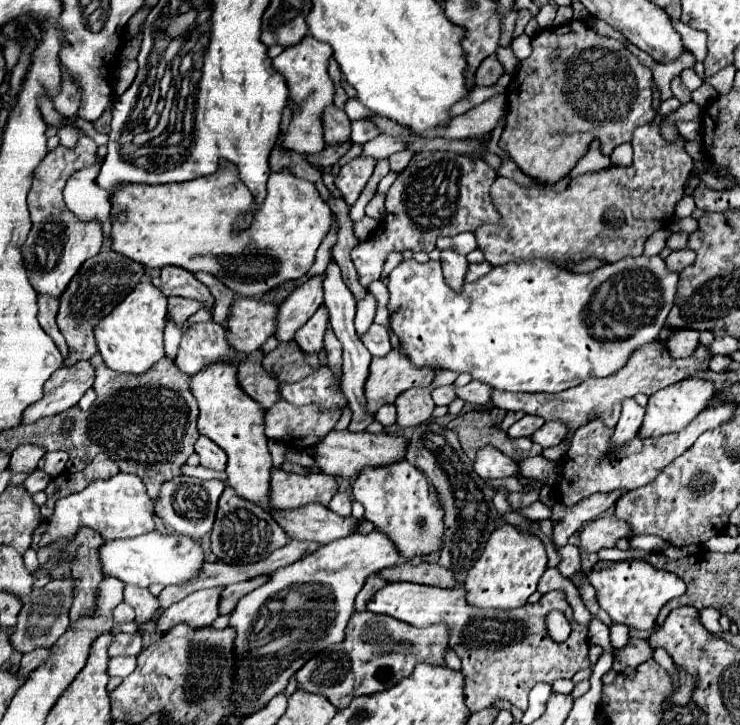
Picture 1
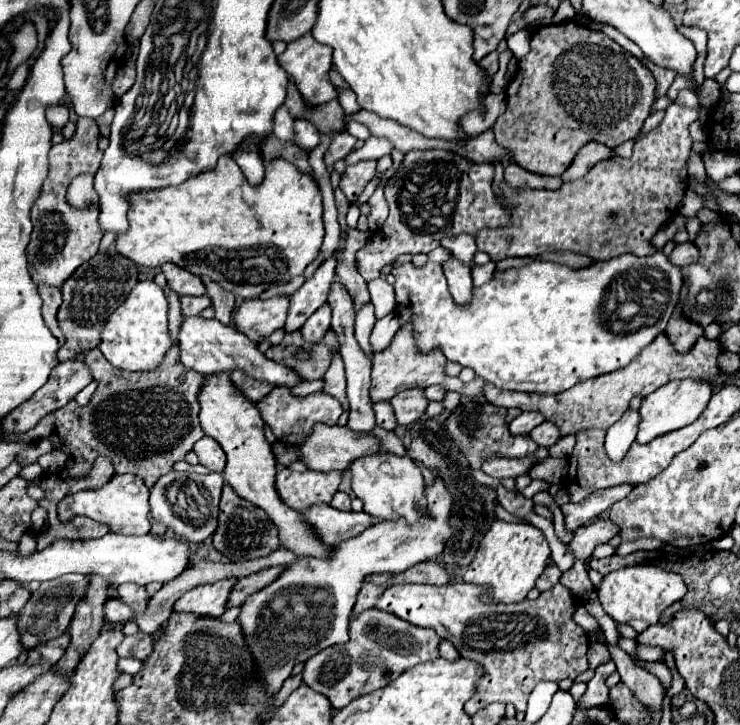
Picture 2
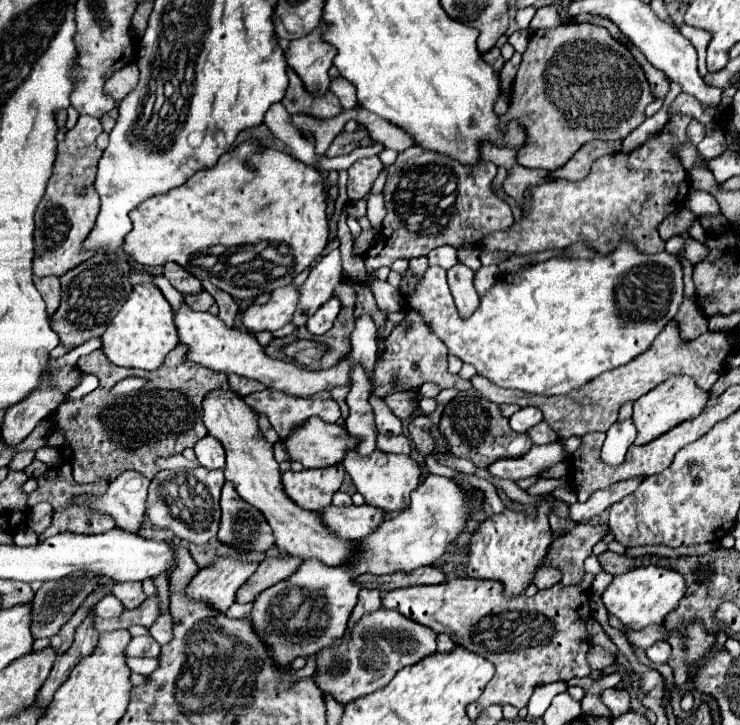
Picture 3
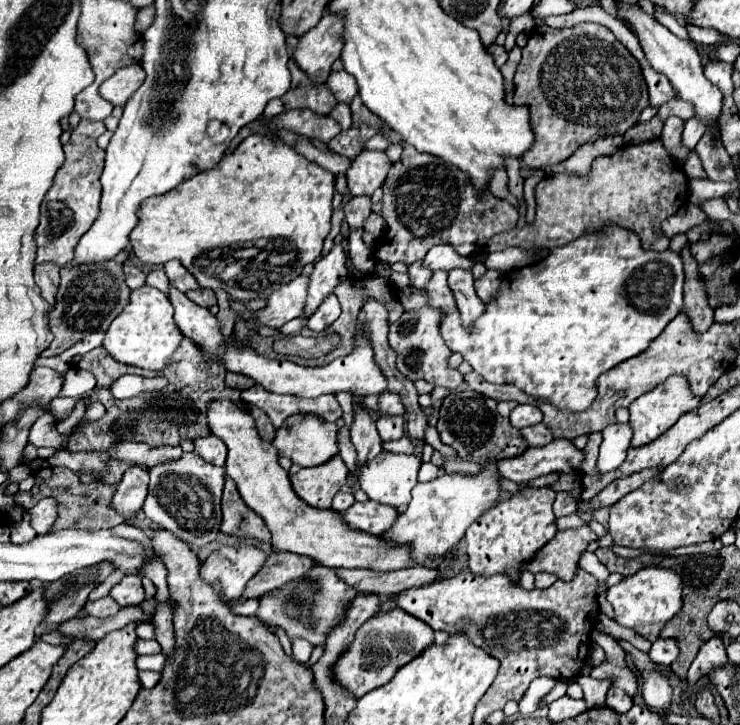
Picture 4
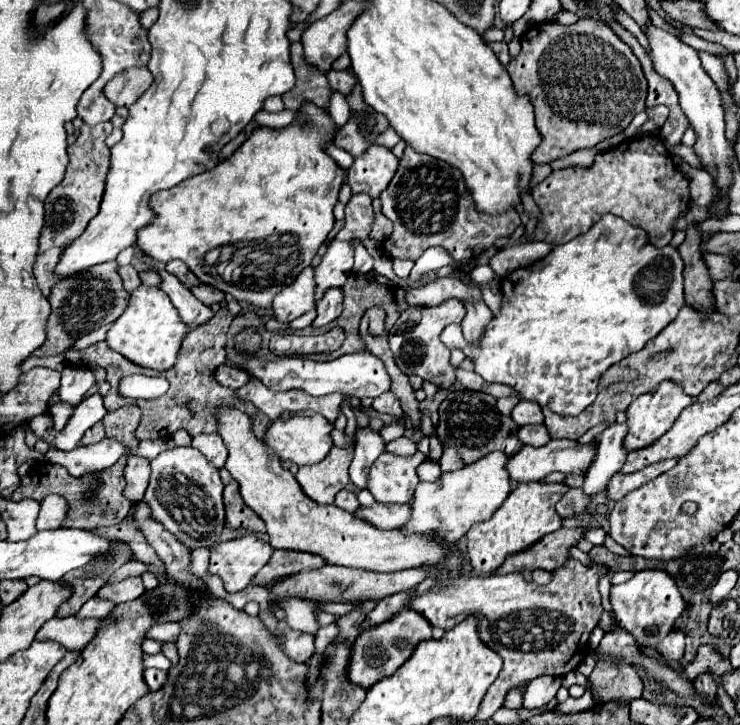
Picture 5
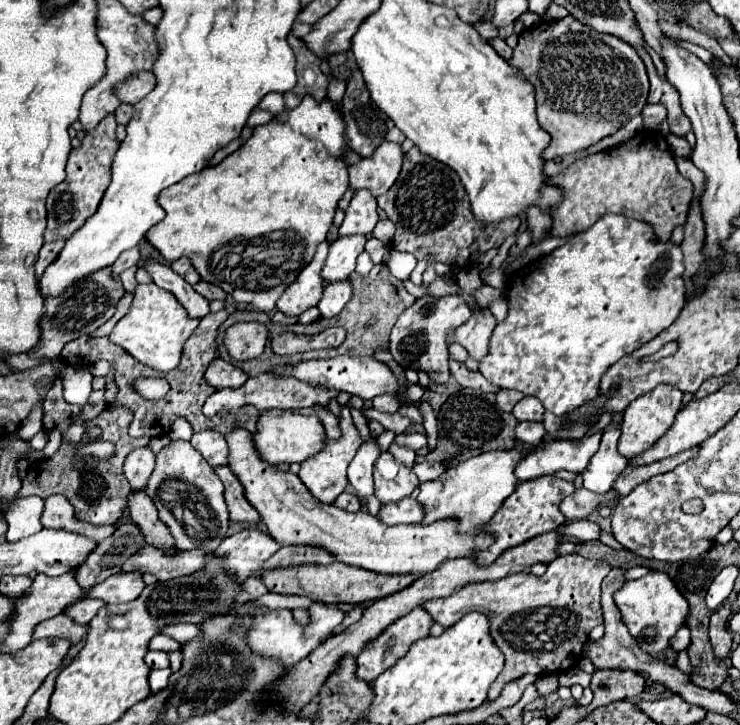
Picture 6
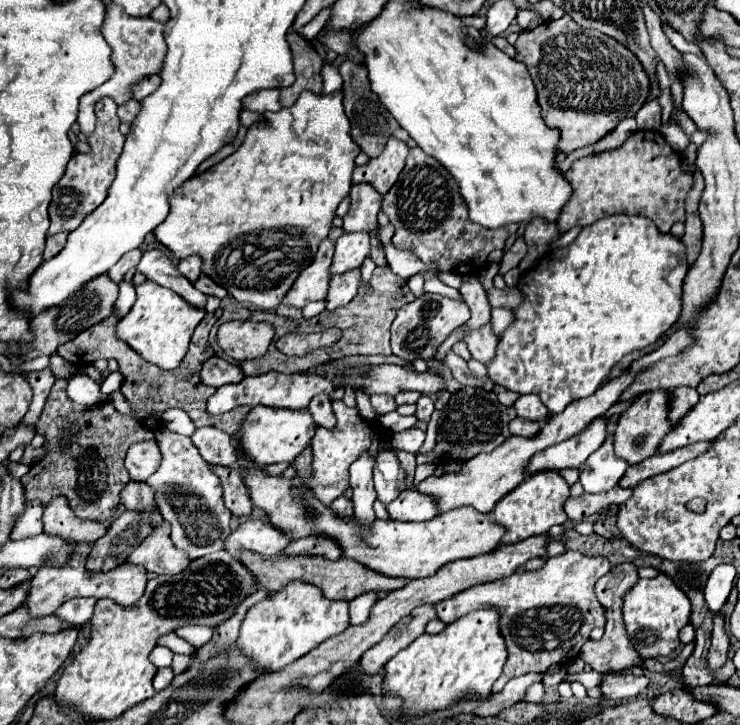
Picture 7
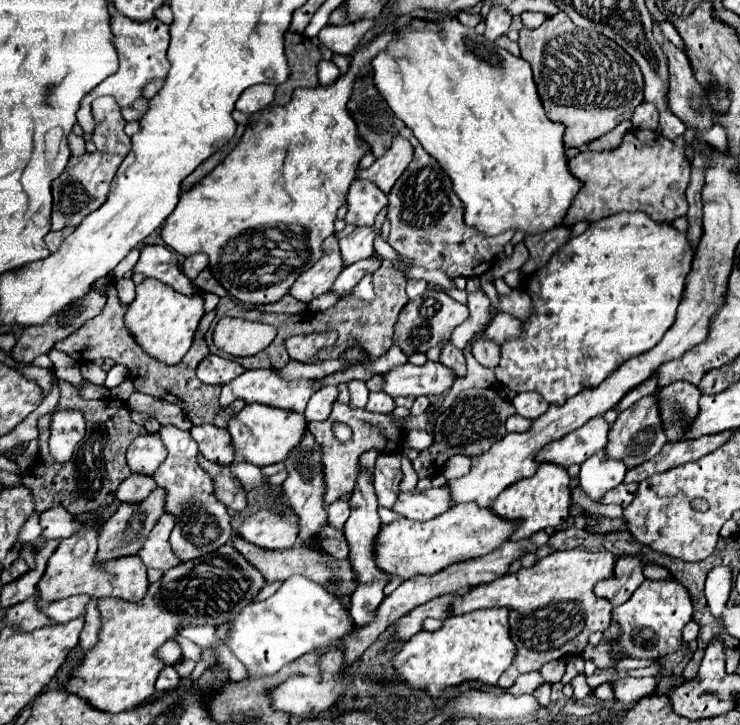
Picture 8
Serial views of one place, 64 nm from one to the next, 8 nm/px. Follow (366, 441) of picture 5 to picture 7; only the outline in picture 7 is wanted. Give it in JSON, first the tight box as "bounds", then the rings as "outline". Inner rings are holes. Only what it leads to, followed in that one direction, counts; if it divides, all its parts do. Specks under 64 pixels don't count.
{"bounds":[350,452,376,528],"outline":[[[364,452],[352,466],[350,466],[350,486],[352,486],[352,504],[354,504],[354,516],[356,524],[360,528],[368,528],[372,520],[376,520],[374,514],[374,502],[376,502],[376,490],[372,482],[372,468],[374,468],[374,458]]]}

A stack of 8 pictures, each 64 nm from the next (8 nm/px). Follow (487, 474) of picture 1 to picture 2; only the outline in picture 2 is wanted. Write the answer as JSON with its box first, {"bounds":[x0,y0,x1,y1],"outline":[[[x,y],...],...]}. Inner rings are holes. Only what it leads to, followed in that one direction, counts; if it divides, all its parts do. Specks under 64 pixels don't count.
{"bounds":[482,446,550,478],"outline":[[[540,446],[536,452],[532,452],[532,456],[528,458],[490,458],[482,464],[482,470],[488,474],[488,476],[494,476],[494,478],[518,478],[522,474],[528,474],[530,468],[540,462],[540,460],[546,460],[550,456],[548,448]]]}

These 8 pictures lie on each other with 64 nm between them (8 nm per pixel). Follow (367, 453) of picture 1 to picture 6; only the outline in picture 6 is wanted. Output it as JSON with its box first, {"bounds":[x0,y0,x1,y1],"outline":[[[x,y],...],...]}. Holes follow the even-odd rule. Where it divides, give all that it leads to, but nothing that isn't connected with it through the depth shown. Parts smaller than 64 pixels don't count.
{"bounds":[252,412,324,464],"outline":[[[260,412],[256,420],[256,432],[252,434],[256,452],[268,462],[268,464],[292,464],[292,462],[304,462],[306,458],[314,456],[322,444],[324,444],[324,428],[318,416],[312,412]]]}

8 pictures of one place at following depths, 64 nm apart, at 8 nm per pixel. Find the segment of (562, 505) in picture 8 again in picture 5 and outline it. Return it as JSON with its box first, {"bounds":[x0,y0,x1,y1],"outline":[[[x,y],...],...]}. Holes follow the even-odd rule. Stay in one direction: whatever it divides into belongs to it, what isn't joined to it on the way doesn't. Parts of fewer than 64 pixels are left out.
{"bounds":[466,482,570,574],"outline":[[[526,482],[518,484],[504,504],[496,510],[496,514],[480,524],[474,524],[466,538],[468,538],[468,556],[472,562],[474,572],[490,574],[494,572],[508,554],[520,552],[534,542],[538,542],[544,534],[550,534],[562,526],[562,518],[556,512],[556,502],[570,486],[564,482]]]}

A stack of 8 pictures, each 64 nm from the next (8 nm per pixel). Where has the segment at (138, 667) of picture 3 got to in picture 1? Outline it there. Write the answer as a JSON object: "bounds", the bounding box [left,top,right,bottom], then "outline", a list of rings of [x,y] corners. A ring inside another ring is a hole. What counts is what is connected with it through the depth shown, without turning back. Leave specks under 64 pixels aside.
{"bounds":[108,656,136,678],"outline":[[[116,656],[110,660],[108,664],[108,674],[110,676],[120,676],[120,678],[126,678],[128,674],[132,674],[136,668],[136,658],[130,658],[130,656]]]}

